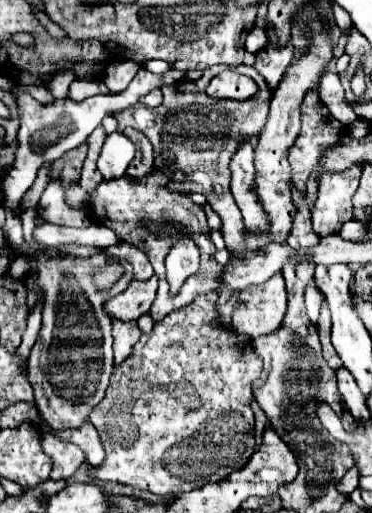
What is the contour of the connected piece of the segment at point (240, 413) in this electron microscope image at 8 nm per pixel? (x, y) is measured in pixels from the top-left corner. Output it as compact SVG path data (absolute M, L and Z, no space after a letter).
M209 291L205 295L195 297L195 301L187 307L181 307L173 313L169 313L163 321L155 323L153 331L149 335L143 335L139 339L139 343L133 347L131 355L121 363L115 365L115 373L111 377L111 385L103 397L103 401L99 403L99 407L95 407L91 411L89 417L95 417L95 427L99 429L99 437L105 445L105 461L99 467L91 467L89 475L93 479L99 481L119 481L131 487L139 487L139 489L149 489L155 495L161 497L171 497L171 495L179 495L183 491L193 491L203 487L205 483L215 483L221 481L225 477L229 477L229 473L241 469L243 465L247 465L247 461L251 459L253 451L255 451L255 421L253 421L253 411L251 411L251 385L253 381L259 377L263 361L261 357L253 351L251 339L245 335L239 335L235 331L223 331L219 325L219 313L217 313L217 291Z

